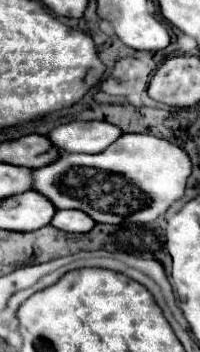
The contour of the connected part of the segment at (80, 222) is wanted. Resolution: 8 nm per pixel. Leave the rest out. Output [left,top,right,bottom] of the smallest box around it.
[50,209,96,233]

